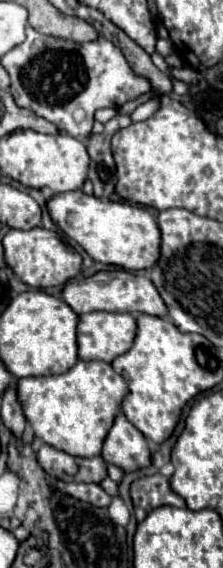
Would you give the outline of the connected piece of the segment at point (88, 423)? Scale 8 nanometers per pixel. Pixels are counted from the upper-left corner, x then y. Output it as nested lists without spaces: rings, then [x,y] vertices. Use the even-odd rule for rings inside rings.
[[[78,361],[70,371],[48,377],[24,377],[16,383],[18,401],[34,435],[78,457],[98,457],[108,429],[128,393],[126,381],[106,361]]]

